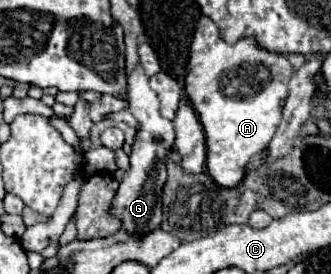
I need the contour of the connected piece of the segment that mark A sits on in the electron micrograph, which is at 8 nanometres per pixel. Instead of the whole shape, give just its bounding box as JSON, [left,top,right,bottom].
[185,17,293,187]

